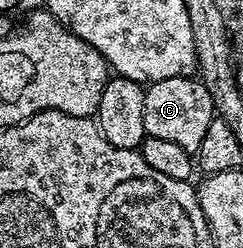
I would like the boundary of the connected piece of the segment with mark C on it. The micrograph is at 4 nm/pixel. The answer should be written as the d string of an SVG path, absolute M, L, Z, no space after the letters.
M191 76L165 78L156 84L148 84L144 94L144 130L147 136L173 142L184 152L198 153L209 122L216 119L213 102L205 86Z

